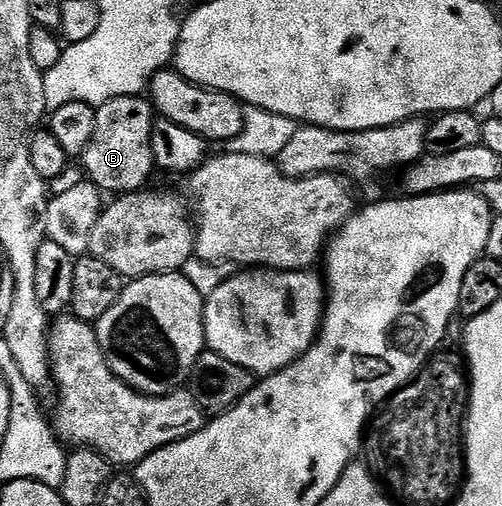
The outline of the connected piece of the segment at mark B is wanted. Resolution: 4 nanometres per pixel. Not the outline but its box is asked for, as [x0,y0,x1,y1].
[82,95,158,194]

